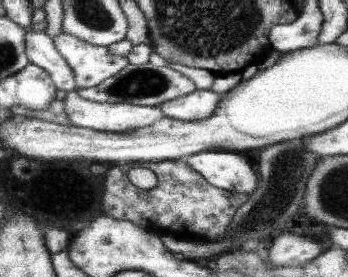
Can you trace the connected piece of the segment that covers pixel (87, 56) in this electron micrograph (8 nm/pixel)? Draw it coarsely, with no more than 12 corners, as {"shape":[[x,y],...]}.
{"shape":[[62,30],[55,48],[77,89],[93,88],[129,64],[126,57]]}

